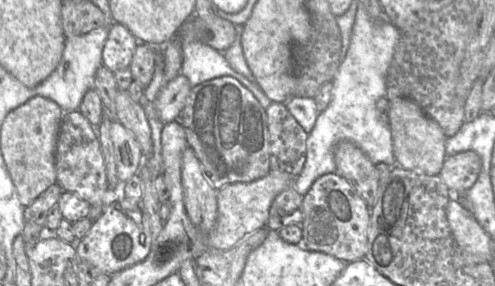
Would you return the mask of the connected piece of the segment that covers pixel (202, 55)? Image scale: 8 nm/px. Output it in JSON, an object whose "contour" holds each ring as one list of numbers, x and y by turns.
{"contour":[[193,17,182,25,176,36,179,37,183,56,180,74,188,79,191,87,214,78,230,76,251,91,264,109,269,107,271,100,258,86,233,70,222,52,201,43,195,38]]}

